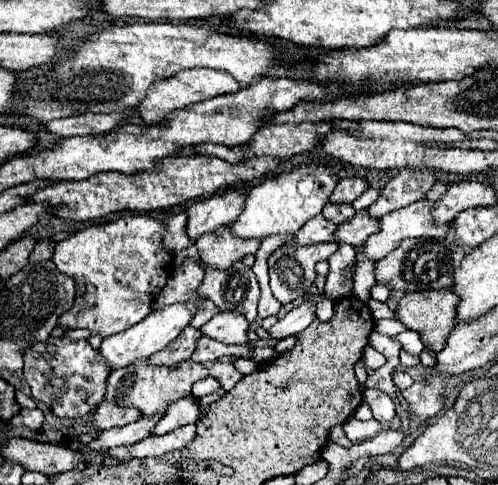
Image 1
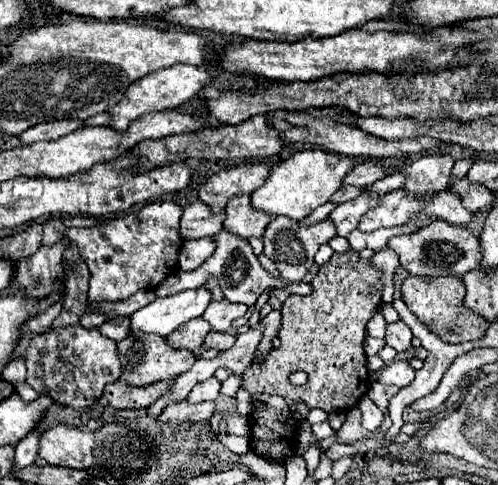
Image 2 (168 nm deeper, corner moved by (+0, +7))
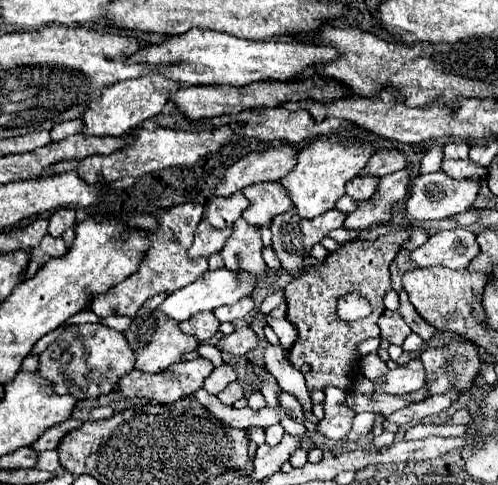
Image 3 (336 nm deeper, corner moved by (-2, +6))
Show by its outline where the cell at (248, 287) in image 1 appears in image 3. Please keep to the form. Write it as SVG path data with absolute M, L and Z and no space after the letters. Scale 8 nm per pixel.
M245 219L235 221L235 231L227 239L225 247L221 249L225 267L229 271L247 271L253 277L263 279L267 273L267 265L261 257L261 233L259 227L249 225Z

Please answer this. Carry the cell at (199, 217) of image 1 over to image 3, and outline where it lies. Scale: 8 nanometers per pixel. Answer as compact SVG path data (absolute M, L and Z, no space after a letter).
M281 145L279 149L271 147L267 151L255 151L233 163L225 179L217 185L215 195L229 197L235 191L241 191L249 185L263 183L263 181L279 181L283 179L297 161L297 151L293 151L291 145Z

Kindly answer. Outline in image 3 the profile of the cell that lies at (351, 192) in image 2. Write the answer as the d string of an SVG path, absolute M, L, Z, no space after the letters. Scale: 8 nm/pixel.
M371 175L355 177L347 183L347 195L357 201L367 201L377 187L379 187L379 177L371 177Z

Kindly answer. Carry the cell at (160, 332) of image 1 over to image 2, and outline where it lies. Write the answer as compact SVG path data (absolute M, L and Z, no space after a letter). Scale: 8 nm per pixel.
M205 288L185 290L173 296L157 298L155 302L147 304L131 316L129 334L145 332L165 338L191 318L199 318L209 306L209 302L211 294Z

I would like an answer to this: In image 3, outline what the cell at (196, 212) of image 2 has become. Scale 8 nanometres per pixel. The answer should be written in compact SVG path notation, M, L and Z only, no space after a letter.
M241 191L231 197L215 197L205 209L205 219L213 227L223 229L227 225L233 225L247 207L249 207L249 199Z

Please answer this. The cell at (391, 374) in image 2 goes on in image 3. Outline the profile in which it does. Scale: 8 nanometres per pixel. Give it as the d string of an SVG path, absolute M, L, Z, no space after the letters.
M413 359L389 371L383 385L377 385L377 389L391 395L407 395L419 391L423 385L425 385L425 367L419 359Z

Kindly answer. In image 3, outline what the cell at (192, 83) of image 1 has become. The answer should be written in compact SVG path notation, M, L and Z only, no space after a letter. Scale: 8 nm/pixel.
M149 73L137 79L119 81L115 85L109 85L101 91L101 97L97 101L91 101L87 111L83 113L83 135L95 135L95 137L123 137L129 131L133 131L137 125L141 125L145 119L151 119L161 113L161 107L169 101L169 95L179 89L179 83L165 79L161 73Z

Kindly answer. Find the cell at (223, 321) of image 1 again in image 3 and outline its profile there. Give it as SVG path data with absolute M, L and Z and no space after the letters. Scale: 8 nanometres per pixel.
M247 297L239 303L233 303L233 305L227 305L227 307L221 307L221 309L215 309L215 317L219 321L235 321L235 319L243 319L249 311L253 309L253 299Z

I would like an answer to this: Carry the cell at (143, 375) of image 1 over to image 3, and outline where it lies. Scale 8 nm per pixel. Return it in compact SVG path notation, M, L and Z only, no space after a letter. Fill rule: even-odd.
M141 307L137 311L137 315L133 317L133 323L125 331L125 335L137 357L135 369L145 371L145 373L159 373L159 371L167 369L169 365L179 363L185 353L193 351L199 345L199 341L191 335L185 335L173 319L165 317L159 309L149 309L149 307ZM135 319L137 319L137 329L135 329Z

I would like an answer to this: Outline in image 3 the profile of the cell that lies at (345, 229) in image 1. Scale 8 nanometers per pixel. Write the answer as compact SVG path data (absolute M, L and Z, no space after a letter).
M443 171L419 175L413 181L411 195L407 199L407 217L417 221L429 221L429 219L445 219L463 213L473 205L479 193L479 183L481 179L451 179Z

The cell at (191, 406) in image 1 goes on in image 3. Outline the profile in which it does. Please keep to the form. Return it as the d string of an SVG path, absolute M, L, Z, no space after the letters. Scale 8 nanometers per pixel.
M223 363L221 367L213 369L213 373L207 377L207 381L205 381L203 387L205 387L209 393L217 395L219 391L223 391L223 389L225 389L231 381L235 381L235 379L237 379L237 371L235 371L235 367Z

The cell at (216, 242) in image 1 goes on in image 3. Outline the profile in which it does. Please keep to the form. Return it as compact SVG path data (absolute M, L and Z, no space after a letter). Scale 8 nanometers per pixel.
M281 183L249 185L247 189L243 189L243 195L247 195L247 199L251 201L251 205L243 211L243 219L257 227L269 225L275 215L285 213L293 207Z

